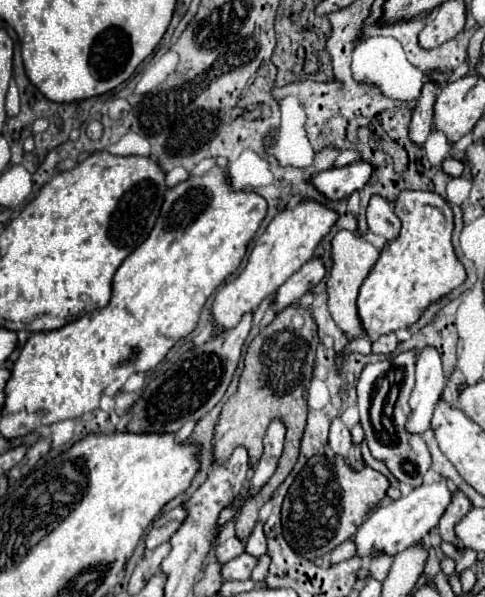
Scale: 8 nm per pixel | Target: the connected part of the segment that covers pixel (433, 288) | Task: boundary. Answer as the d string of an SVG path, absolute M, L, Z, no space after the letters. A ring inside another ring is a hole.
M406 190L396 198L394 210L402 222L402 230L380 254L358 294L358 316L372 340L400 328L410 328L430 304L442 300L466 280L466 270L452 246L454 214L442 196L436 196L436 192Z

